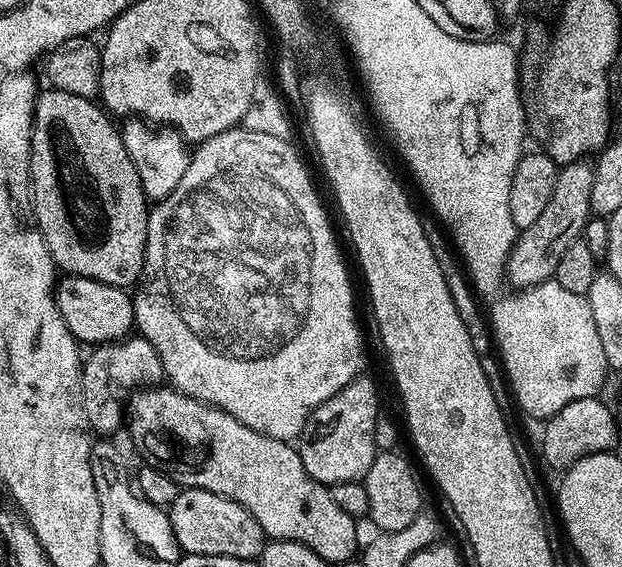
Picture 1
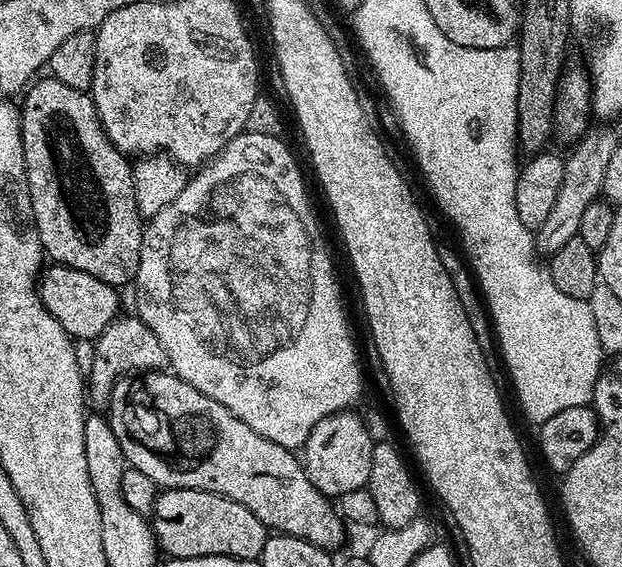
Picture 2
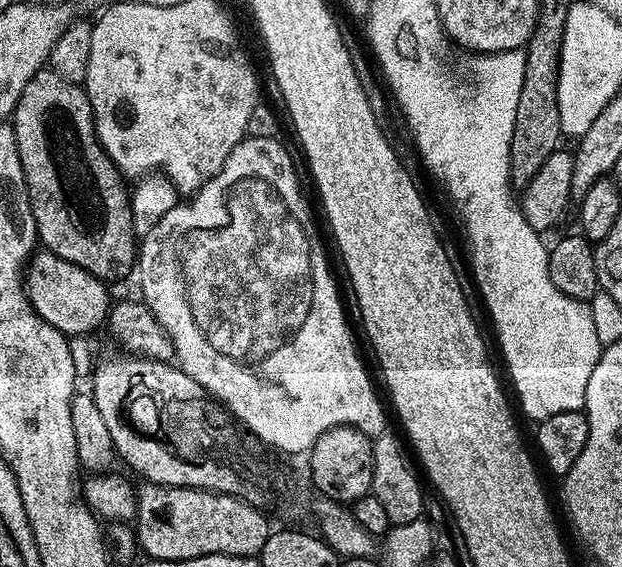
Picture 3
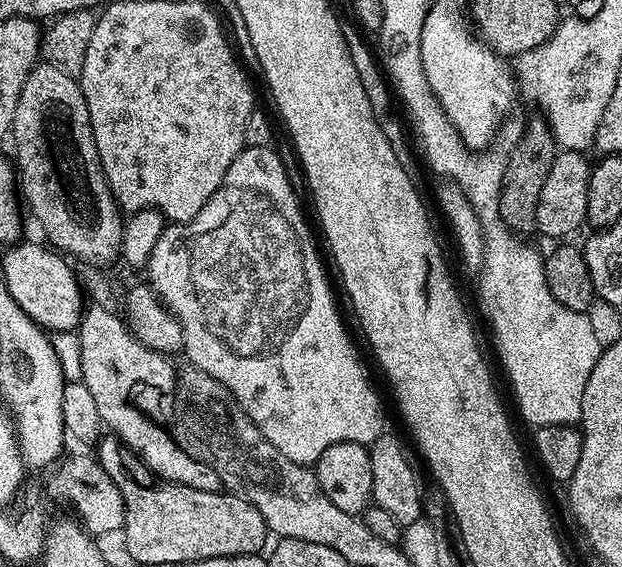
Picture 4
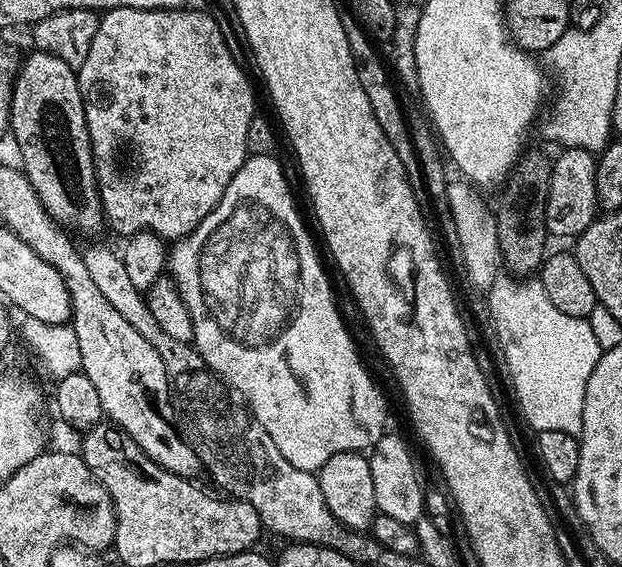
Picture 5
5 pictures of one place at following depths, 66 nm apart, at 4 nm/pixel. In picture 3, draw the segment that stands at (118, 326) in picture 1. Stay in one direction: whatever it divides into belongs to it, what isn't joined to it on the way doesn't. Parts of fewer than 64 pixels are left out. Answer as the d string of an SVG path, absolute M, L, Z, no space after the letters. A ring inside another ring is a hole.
M40 250L27 261L23 273L24 292L32 304L32 309L50 326L71 338L87 337L96 327L103 325L108 319L110 299L105 281L90 275L82 266L74 266L74 262L66 262L58 258L58 254Z

